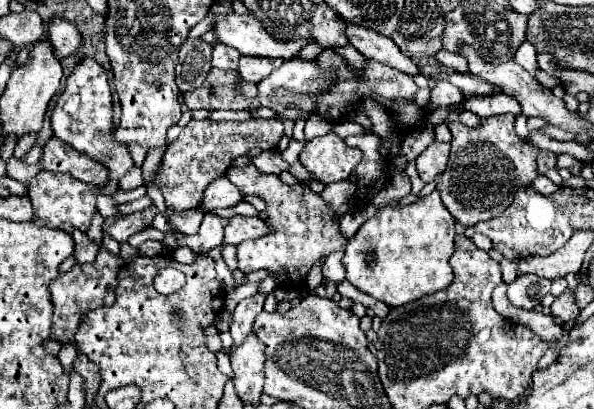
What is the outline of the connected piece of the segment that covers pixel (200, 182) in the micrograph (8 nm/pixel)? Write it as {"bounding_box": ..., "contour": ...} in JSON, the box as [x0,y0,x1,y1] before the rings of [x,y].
{"bounding_box":[155,118,283,212],"contour":[[[253,118],[249,122],[211,122],[211,120],[191,120],[175,142],[165,150],[165,156],[155,172],[155,186],[165,196],[165,204],[173,212],[185,212],[199,208],[203,192],[211,180],[217,180],[227,172],[237,156],[243,156],[255,148],[273,150],[283,136],[283,124],[275,118]]]}

